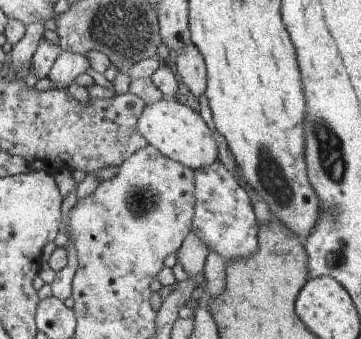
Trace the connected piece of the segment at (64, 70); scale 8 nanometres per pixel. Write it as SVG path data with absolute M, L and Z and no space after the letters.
M60 51L47 78L54 83L54 88L68 88L72 86L76 77L86 73L90 67L87 54L81 55L78 53Z

